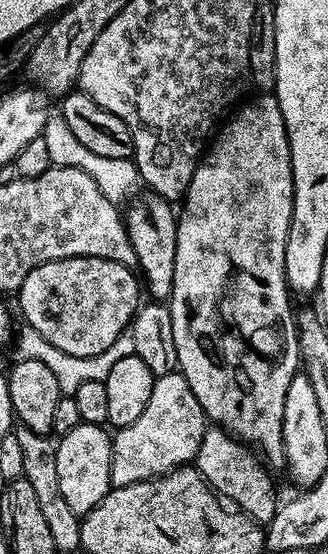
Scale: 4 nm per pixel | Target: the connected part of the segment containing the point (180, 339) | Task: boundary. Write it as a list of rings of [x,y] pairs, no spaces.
[[[264,92],[253,102],[243,103],[244,111],[225,128],[215,135],[214,141],[207,147],[201,157],[200,165],[196,167],[194,176],[188,185],[188,192],[182,199],[182,207],[176,223],[176,255],[174,256],[174,284],[170,309],[172,314],[174,348],[177,350],[177,367],[184,375],[186,384],[190,384],[190,392],[198,396],[198,404],[202,404],[204,417],[209,423],[215,424],[221,430],[227,430],[233,438],[239,438],[241,443],[255,448],[262,455],[263,461],[273,471],[285,469],[284,448],[282,436],[283,404],[286,392],[289,391],[293,375],[301,369],[300,335],[296,329],[294,309],[288,303],[290,291],[288,281],[284,278],[286,272],[286,240],[290,232],[292,219],[292,161],[290,160],[290,144],[286,124],[282,120],[280,105],[275,93]]]

